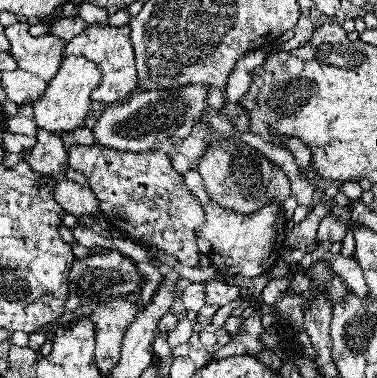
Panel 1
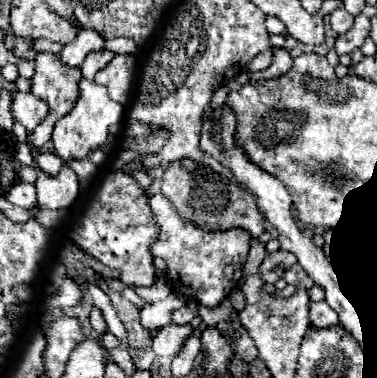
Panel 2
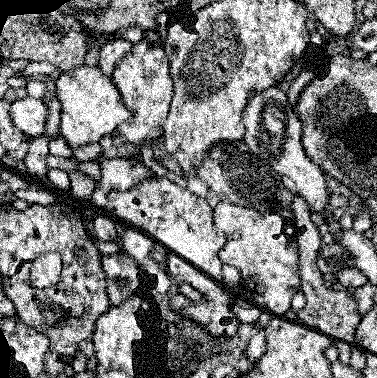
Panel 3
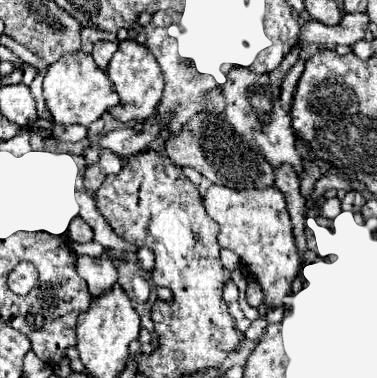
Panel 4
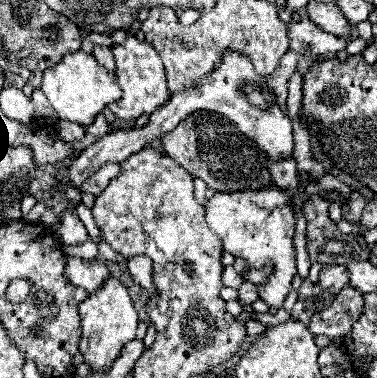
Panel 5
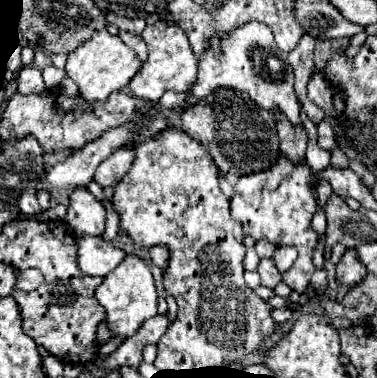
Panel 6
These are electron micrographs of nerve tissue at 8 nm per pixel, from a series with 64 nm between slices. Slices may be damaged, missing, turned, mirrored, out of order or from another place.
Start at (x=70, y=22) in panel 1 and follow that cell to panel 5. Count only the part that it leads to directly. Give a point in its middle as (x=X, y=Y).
(x=103, y=55)

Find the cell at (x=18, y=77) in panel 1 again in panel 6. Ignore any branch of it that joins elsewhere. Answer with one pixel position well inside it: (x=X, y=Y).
(x=31, y=81)

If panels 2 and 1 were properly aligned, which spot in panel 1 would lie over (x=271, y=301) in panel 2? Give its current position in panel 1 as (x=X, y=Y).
(x=306, y=267)

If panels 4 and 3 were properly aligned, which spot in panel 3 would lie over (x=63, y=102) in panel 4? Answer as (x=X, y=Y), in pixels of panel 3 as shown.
(x=73, y=116)

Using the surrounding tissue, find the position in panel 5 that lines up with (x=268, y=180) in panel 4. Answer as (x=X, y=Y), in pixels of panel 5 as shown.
(x=272, y=186)

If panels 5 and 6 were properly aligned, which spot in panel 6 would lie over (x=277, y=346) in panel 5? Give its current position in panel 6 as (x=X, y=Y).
(x=298, y=334)

